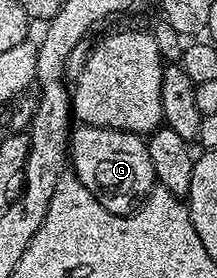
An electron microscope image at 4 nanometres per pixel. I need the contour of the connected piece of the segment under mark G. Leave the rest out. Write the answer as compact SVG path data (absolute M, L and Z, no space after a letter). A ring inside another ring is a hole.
M81 123L72 130L67 157L73 176L95 195L108 213L128 215L134 212L155 188L155 167L151 167L149 147L140 133Z

